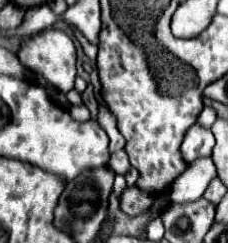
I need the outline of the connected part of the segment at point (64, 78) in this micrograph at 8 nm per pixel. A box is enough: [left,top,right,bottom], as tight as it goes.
[19,29,77,93]

